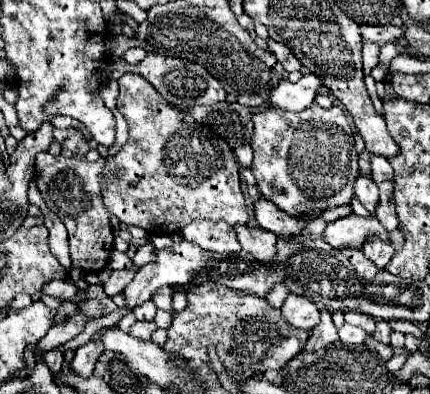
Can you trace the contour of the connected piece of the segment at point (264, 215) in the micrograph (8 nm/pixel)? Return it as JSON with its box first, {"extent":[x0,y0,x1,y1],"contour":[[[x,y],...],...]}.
{"extent":[255,198,309,238],"contour":[[[259,198],[255,202],[255,220],[259,222],[261,228],[265,228],[281,238],[289,238],[289,236],[299,236],[301,228],[309,220],[309,216],[305,216],[305,218],[287,216],[283,210],[273,206],[267,198]]]}

